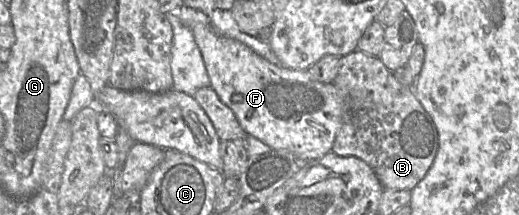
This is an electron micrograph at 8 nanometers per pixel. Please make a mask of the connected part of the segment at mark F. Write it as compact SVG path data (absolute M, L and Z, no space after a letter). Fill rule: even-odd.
M208 24L191 27L209 76L210 87L236 116L242 129L273 150L287 150L305 160L316 160L332 152L334 140L350 111L350 100L333 84L315 81L307 70L293 70L274 65L249 47L216 32Z

